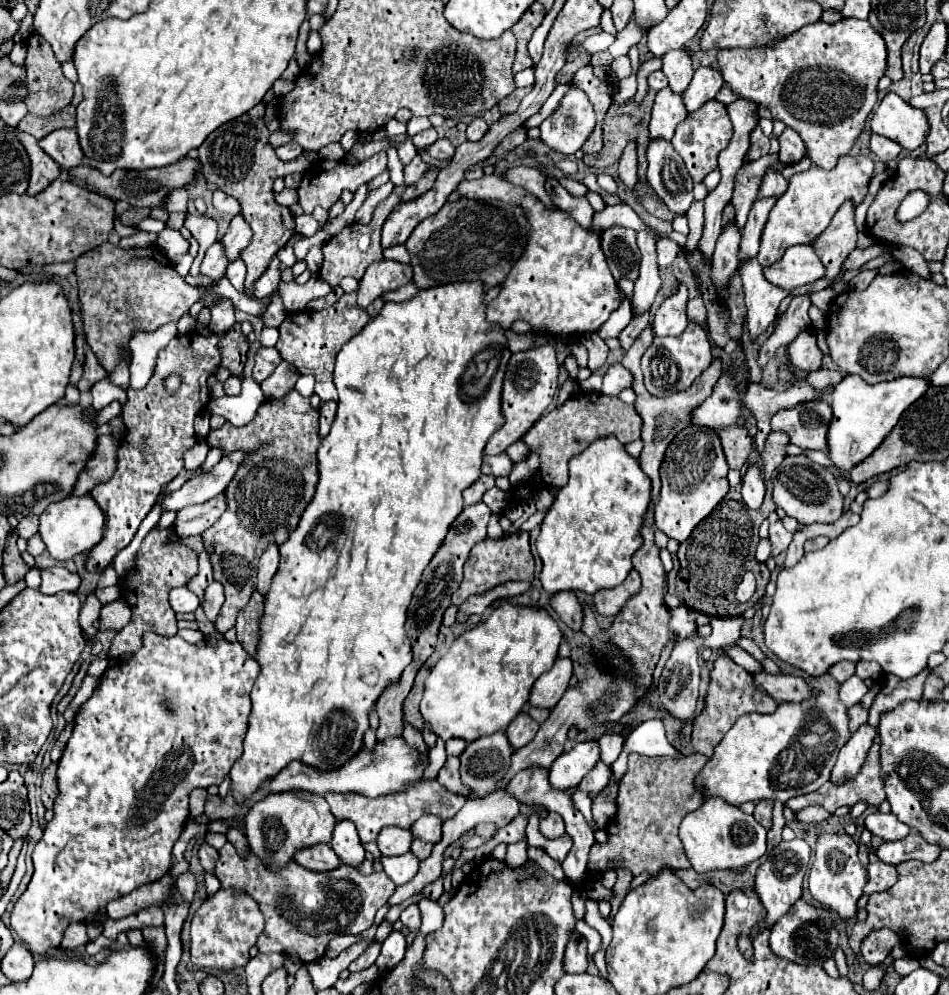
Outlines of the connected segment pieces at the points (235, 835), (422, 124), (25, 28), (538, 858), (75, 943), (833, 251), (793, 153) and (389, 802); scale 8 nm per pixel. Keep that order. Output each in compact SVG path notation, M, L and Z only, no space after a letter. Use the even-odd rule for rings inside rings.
M229 828L229 830L227 830L227 840L229 840L229 842L233 842L233 844L237 844L239 852L247 850L247 848L245 848L245 846L247 846L247 838L245 838L245 834L241 834L239 830Z
M413 116L413 118L407 122L407 134L409 134L409 136L415 136L417 132L427 130L427 128L431 128L431 122L429 122L427 116Z
M27 12L27 16L19 22L19 31L14 36L15 43L21 43L25 40L26 36L33 31L33 14Z
M529 848L529 858L535 860L547 874L551 874L555 880L565 880L565 872L561 868L561 862L553 860L543 848Z
M71 924L65 930L65 938L63 938L63 948L71 950L71 948L85 948L89 944L87 932L85 932L85 924Z
M849 200L845 202L837 214L833 216L831 224L819 234L817 242L813 242L815 254L825 264L827 272L825 278L837 278L841 272L841 264L857 244L857 224L855 224L855 204Z
M785 128L785 132L779 138L779 144L781 144L779 150L781 164L799 164L805 158L805 142L795 130Z
M423 780L405 792L387 794L387 796L379 796L379 798L367 798L367 796L349 792L349 794L325 794L325 800L329 802L331 812L335 814L337 820L347 818L347 820L355 822L359 838L363 844L373 842L377 838L377 834L381 832L381 828L385 828L385 826L409 828L423 814L433 814L445 822L447 818L453 818L463 808L463 804L467 802L465 796L453 794L451 790L445 790L445 786L441 786L437 780Z

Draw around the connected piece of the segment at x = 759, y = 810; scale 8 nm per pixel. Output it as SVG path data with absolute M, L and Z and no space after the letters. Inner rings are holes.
M761 800L761 802L757 802L753 816L759 824L769 828L771 826L771 810L773 810L773 802L771 800Z

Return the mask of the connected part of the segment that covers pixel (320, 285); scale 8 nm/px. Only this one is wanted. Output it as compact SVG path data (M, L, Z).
M316 274L311 276L307 284L279 282L279 292L283 296L283 304L288 313L305 310L311 300L325 296L329 290L329 284Z

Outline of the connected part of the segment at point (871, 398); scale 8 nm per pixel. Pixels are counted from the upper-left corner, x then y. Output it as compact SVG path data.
M847 374L839 384L835 384L829 396L833 418L827 432L827 454L833 466L847 474L853 470L853 466L869 458L885 440L885 436L895 428L901 414L925 394L927 386L927 378L897 378L891 382L867 384L857 374Z

